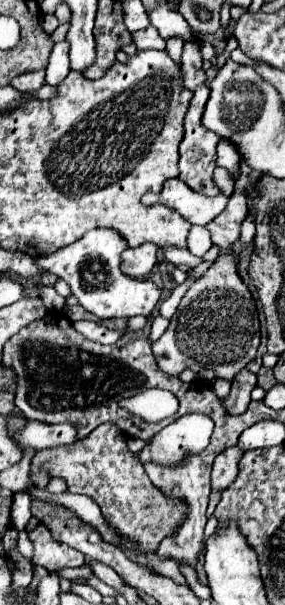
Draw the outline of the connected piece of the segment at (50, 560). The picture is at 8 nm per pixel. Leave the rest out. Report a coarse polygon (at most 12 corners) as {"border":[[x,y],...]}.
{"border":[[46,524],[28,534],[32,564],[48,572],[82,566],[82,554],[50,534]]}

